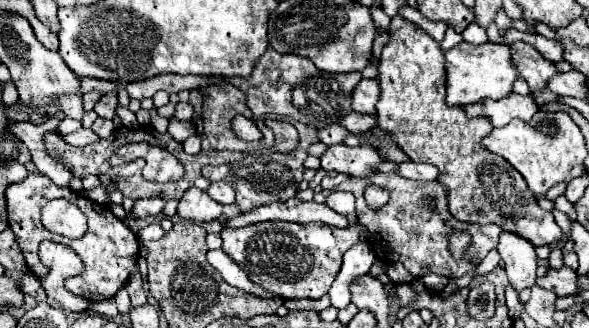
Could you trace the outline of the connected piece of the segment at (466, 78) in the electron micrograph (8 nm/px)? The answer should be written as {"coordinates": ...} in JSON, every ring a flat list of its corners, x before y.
{"coordinates":[[459,42,451,50,445,52,445,78,447,78,447,104,449,106,465,106,473,102,483,102,487,98,501,100,503,96,511,94,513,82,517,72,511,64,511,52,507,44,493,44,485,42,481,46]]}

